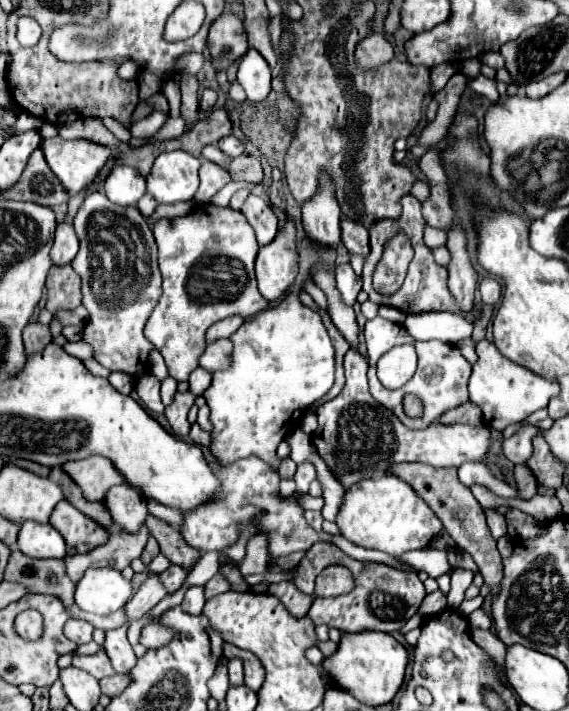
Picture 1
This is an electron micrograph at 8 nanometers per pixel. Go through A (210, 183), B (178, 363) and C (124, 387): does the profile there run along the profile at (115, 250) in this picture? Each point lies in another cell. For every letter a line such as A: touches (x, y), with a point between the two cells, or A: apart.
A: apart
B: touches (161, 288)
C: touches (123, 372)

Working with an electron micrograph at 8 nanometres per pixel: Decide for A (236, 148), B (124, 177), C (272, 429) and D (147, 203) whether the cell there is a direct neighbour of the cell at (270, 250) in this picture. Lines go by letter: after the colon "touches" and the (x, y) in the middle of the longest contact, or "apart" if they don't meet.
A: apart
B: apart
C: touches (286, 292)
D: apart

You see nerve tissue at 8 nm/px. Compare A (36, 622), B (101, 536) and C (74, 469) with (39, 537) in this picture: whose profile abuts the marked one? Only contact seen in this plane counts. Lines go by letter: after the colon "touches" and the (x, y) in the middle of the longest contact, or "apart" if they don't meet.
A: apart
B: touches (60, 535)
C: apart

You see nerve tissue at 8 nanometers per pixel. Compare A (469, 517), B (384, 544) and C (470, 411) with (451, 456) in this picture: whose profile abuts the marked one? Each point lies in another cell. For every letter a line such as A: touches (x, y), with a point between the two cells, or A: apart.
A: touches (424, 463)
B: touches (367, 479)
C: touches (459, 423)

